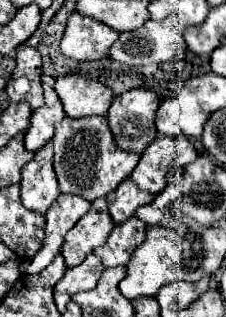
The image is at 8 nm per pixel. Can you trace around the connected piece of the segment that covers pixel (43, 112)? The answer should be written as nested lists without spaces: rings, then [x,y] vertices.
[[[43,85],[43,91],[45,91],[45,105],[31,115],[31,127],[25,133],[27,151],[33,151],[33,153],[37,153],[47,141],[53,139],[55,125],[61,123],[65,117],[61,99],[53,91],[53,87]]]

